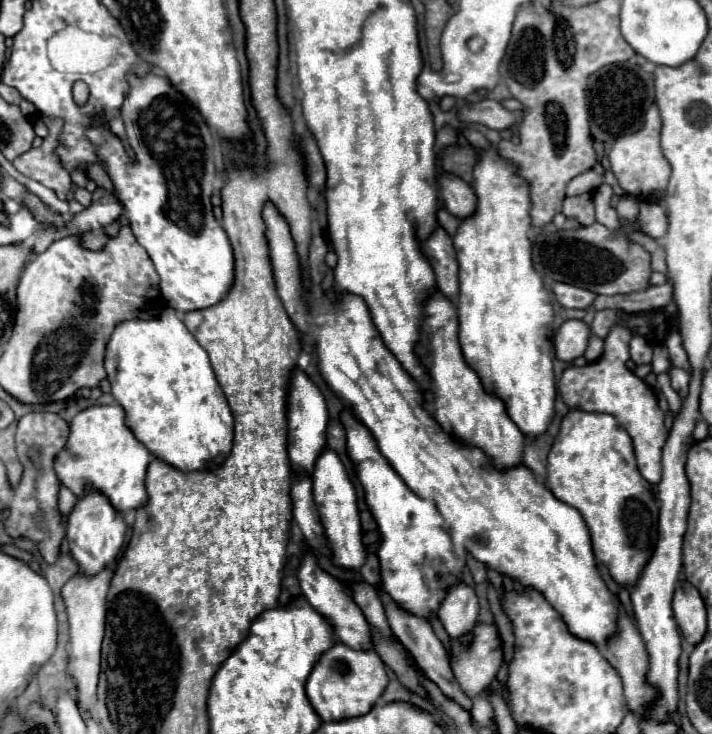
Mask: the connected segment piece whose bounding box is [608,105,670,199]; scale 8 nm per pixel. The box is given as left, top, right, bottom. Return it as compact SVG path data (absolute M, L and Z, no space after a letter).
M652 105L646 111L644 127L638 133L618 137L618 141L614 143L608 155L610 169L614 171L620 187L626 193L634 195L636 199L640 199L640 195L652 195L654 191L664 191L666 181L670 179L670 165L666 165L666 159L662 157L662 149L660 149L660 127L662 121L658 117L658 107Z

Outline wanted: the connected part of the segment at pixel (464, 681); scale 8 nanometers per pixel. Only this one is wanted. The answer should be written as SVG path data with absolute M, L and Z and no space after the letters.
M476 625L470 633L472 633L472 641L468 645L464 645L460 639L450 639L448 659L460 689L464 691L464 695L472 699L476 695L482 695L490 685L490 681L496 677L502 665L502 651L498 645L498 631L494 625Z

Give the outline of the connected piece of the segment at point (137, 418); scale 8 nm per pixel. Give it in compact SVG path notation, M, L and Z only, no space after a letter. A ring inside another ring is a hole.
M166 309L160 317L150 321L134 319L120 323L108 341L104 365L112 383L112 395L126 411L126 425L156 459L188 473L206 471L210 465L220 465L228 457L234 437L230 405L216 381L206 351L198 345L174 309Z

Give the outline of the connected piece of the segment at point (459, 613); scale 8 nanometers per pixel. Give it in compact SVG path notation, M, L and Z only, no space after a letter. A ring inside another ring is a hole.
M456 583L446 589L446 595L438 607L438 617L450 637L462 637L466 629L472 629L478 619L478 597L466 583Z

